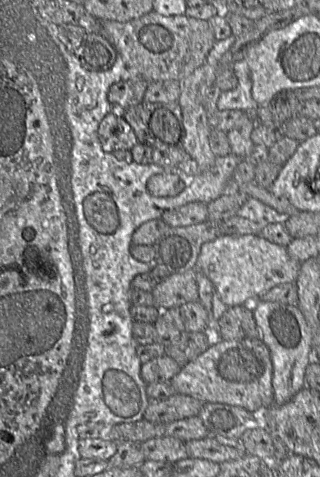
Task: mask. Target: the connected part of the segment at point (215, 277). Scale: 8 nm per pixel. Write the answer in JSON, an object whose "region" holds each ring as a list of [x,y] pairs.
{"region":[[[220,235],[202,245],[196,269],[213,283],[221,301],[229,308],[251,305],[273,287],[294,283],[300,264],[289,256],[286,247],[269,242],[260,235]]]}

